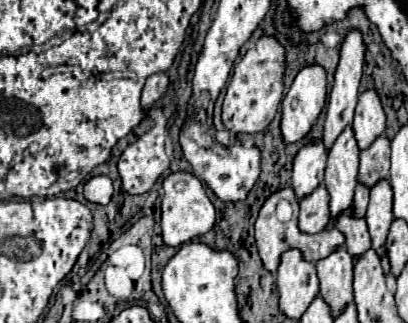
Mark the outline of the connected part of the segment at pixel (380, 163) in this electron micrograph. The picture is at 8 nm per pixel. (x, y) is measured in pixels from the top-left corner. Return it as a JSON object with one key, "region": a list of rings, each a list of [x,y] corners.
{"region":[[[385,135],[377,137],[367,149],[361,151],[359,181],[365,185],[375,185],[379,179],[389,177],[389,139]]]}

